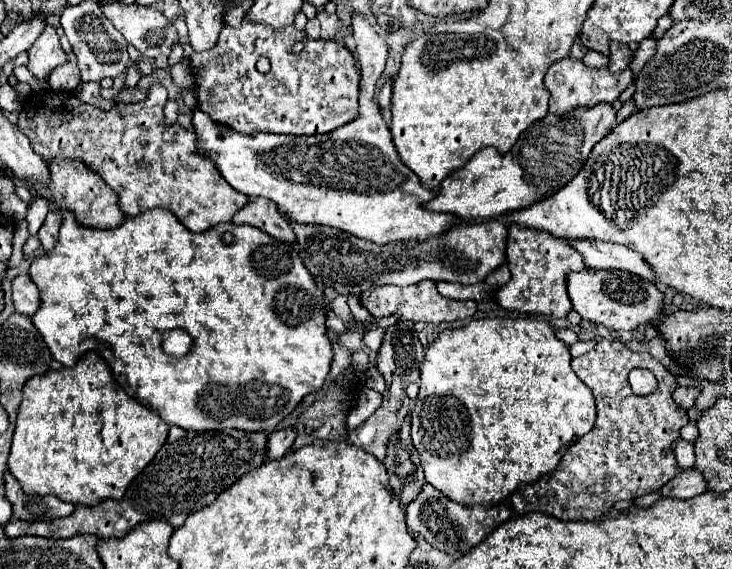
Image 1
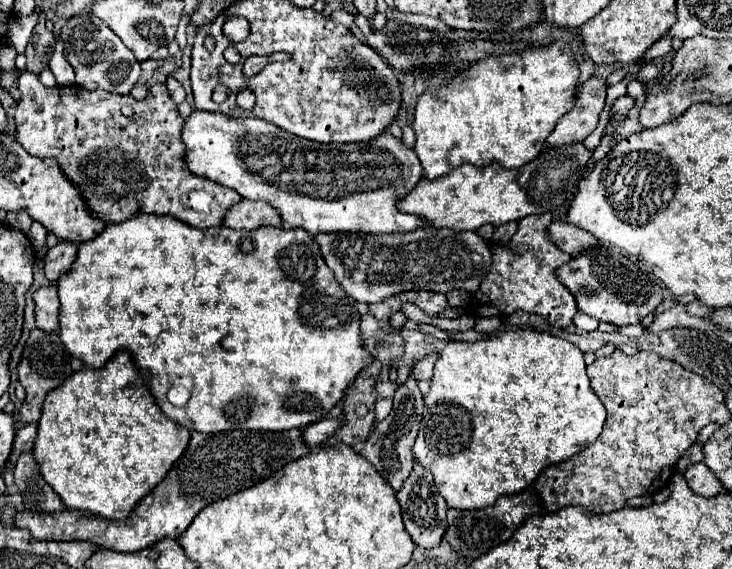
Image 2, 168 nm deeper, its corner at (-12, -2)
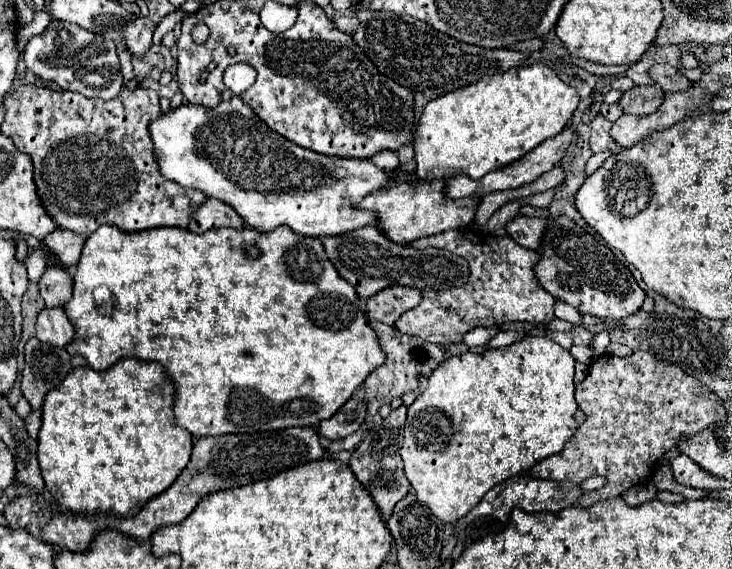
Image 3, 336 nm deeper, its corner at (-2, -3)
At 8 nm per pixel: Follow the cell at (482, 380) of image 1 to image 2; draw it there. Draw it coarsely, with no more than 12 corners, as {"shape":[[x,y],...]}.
{"shape":[[448,342],[414,458],[488,508],[606,422],[582,352]]}

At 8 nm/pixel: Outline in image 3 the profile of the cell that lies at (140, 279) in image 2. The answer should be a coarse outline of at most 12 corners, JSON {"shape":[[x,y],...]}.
{"shape":[[100,227],[64,311],[194,437],[318,427],[386,361],[320,239]]}

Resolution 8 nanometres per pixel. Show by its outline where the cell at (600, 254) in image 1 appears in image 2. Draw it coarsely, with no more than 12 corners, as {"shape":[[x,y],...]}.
{"shape":[[564,220],[552,222],[550,238],[572,256],[600,242]]}

